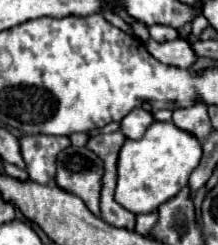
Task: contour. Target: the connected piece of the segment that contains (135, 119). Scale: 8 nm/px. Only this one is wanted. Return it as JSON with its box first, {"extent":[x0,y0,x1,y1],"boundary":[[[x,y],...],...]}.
{"extent":[121,108,155,138],"boundary":[[[135,108],[131,110],[123,120],[121,120],[121,132],[127,136],[127,138],[141,138],[147,130],[147,126],[151,126],[151,122],[155,122],[153,114],[145,108]]]}

